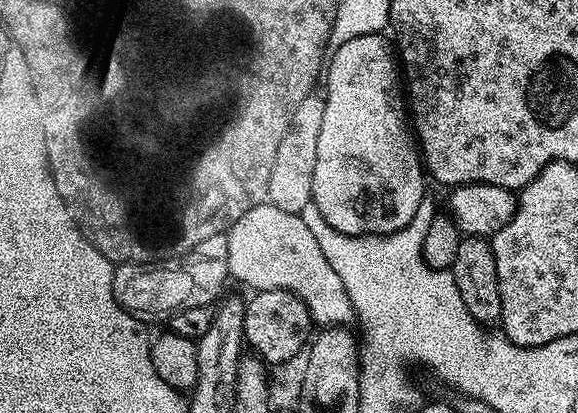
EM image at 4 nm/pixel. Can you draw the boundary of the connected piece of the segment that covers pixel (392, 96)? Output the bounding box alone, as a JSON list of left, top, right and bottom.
[312,34,426,235]

